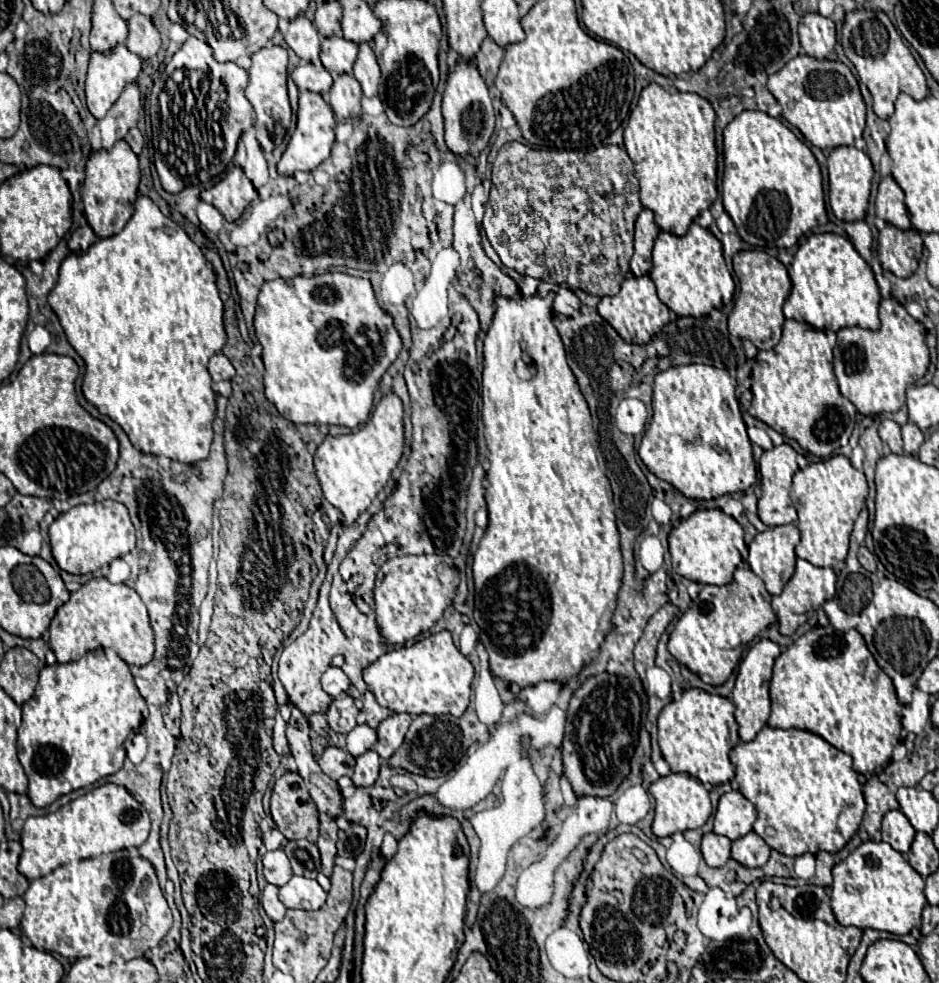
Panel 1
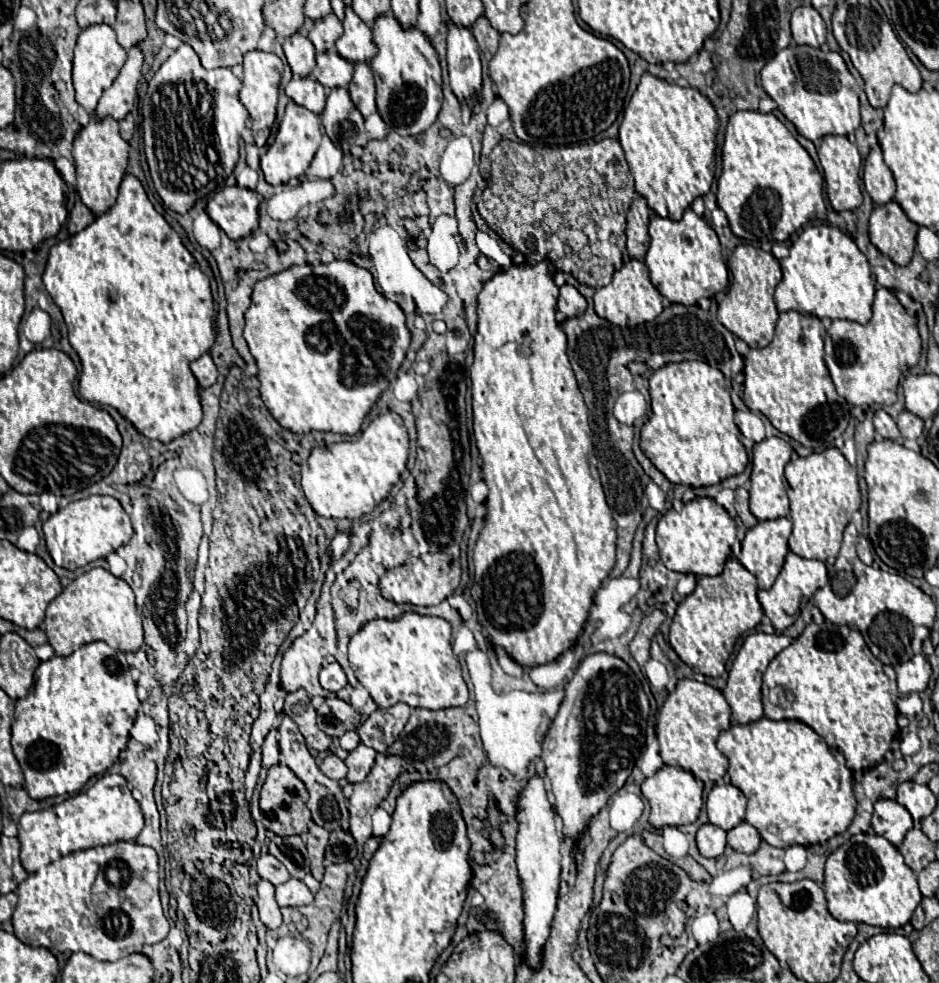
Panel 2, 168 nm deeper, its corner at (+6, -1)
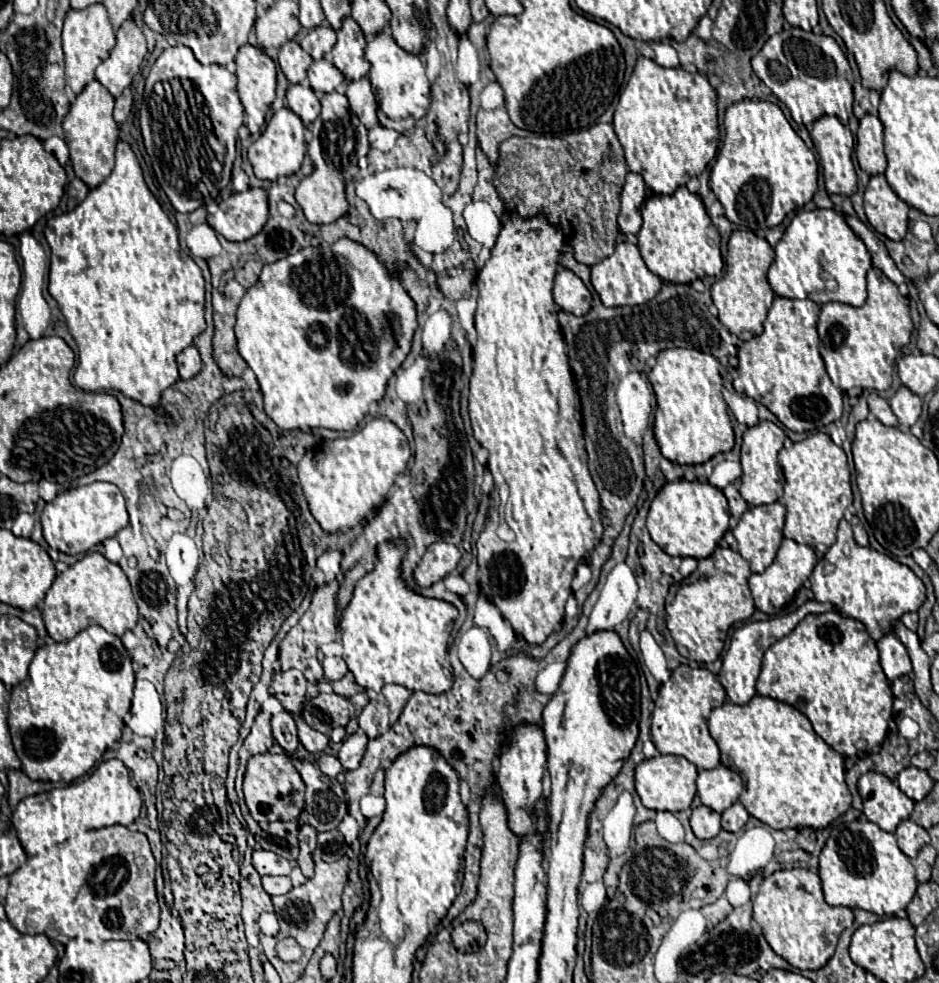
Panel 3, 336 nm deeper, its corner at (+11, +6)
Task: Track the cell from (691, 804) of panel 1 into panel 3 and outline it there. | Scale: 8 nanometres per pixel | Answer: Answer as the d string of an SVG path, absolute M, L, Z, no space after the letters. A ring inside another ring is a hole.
M657 755L657 757L645 759L635 769L635 789L641 797L641 803L647 809L655 809L655 811L675 813L675 811L689 809L697 793L695 779L697 779L697 767L689 763L685 757L677 757L677 755Z

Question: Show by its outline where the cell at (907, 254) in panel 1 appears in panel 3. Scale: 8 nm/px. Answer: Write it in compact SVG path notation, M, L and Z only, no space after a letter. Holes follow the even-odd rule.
M873 175L865 187L865 213L869 223L885 237L901 241L907 233L909 205L889 187L885 175Z

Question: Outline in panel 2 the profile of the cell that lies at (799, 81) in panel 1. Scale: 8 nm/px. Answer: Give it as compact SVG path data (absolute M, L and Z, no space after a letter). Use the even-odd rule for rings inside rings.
M810 46L780 50L760 72L762 88L778 104L778 110L796 126L798 134L818 142L826 134L852 138L860 124L856 80L836 52L822 52Z

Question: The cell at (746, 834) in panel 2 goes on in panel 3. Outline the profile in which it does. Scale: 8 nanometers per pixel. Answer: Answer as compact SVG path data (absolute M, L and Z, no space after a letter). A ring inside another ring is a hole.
M737 801L737 803L733 803L729 809L723 811L723 821L721 821L721 825L723 825L725 831L737 833L737 831L741 831L741 829L745 827L747 819L749 819L747 809Z

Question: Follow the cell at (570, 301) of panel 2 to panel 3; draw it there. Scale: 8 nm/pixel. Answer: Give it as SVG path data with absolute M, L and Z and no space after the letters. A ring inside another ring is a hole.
M559 269L555 275L555 285L553 285L553 297L555 303L577 317L583 317L585 313L591 311L591 301L593 295L585 287L585 283L569 269Z

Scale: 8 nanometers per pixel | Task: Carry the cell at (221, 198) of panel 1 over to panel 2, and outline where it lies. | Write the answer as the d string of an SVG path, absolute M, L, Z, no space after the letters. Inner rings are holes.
M224 186L214 198L208 200L208 216L228 234L228 238L238 240L248 236L258 228L258 204L262 196L248 188Z

